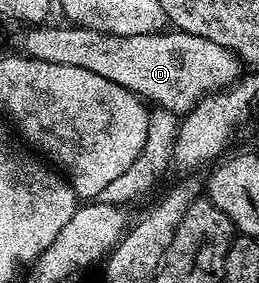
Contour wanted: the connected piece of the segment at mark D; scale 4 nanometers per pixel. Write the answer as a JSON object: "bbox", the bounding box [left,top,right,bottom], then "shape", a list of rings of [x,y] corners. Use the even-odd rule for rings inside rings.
{"bbox":[17,24,243,116],"shape":[[[42,24],[32,28],[22,29],[21,35],[17,38],[17,46],[22,55],[26,58],[34,58],[35,60],[47,60],[47,64],[71,64],[71,68],[87,68],[87,72],[95,72],[95,76],[103,76],[107,80],[111,80],[115,84],[119,84],[123,88],[127,88],[131,93],[136,94],[138,98],[146,103],[152,104],[154,107],[162,110],[169,110],[178,116],[184,116],[190,110],[194,110],[200,98],[205,98],[208,94],[216,94],[219,90],[224,90],[226,86],[233,85],[243,74],[243,62],[227,48],[220,47],[219,44],[212,43],[211,40],[204,39],[202,36],[189,35],[185,31],[174,29],[170,32],[162,32],[159,34],[140,34],[139,36],[115,36],[114,34],[104,34],[101,30],[92,30],[86,26],[74,26],[72,24],[64,24],[65,26],[53,26],[54,24]]]}

